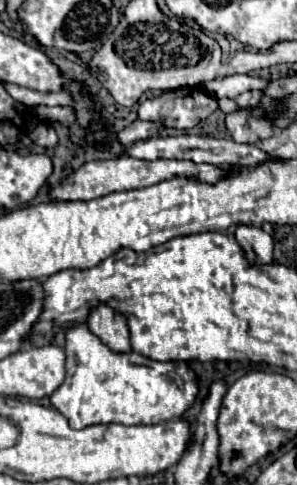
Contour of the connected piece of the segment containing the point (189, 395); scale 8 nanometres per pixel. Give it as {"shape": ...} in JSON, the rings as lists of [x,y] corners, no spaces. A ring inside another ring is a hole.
{"shape":[[[87,323],[69,325],[65,331],[65,337],[67,337],[67,345],[65,345],[67,377],[61,383],[61,387],[51,395],[51,403],[59,413],[63,413],[69,419],[71,427],[75,429],[83,429],[97,423],[121,423],[121,425],[163,423],[163,421],[181,417],[197,399],[199,379],[185,361],[161,363],[161,361],[147,359],[145,355],[135,351],[117,353],[109,349],[95,333],[91,333]]]}

